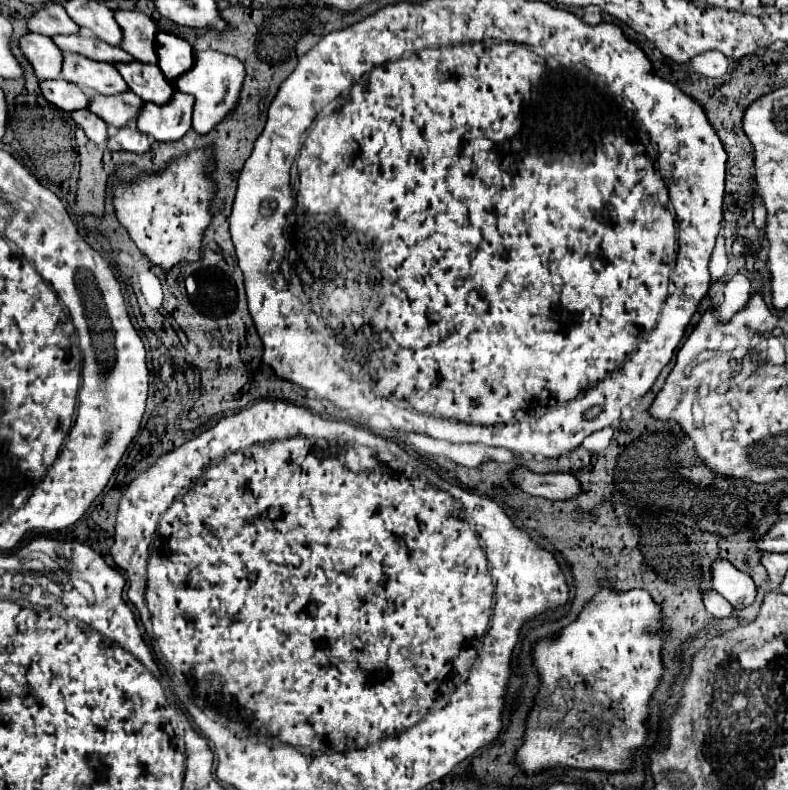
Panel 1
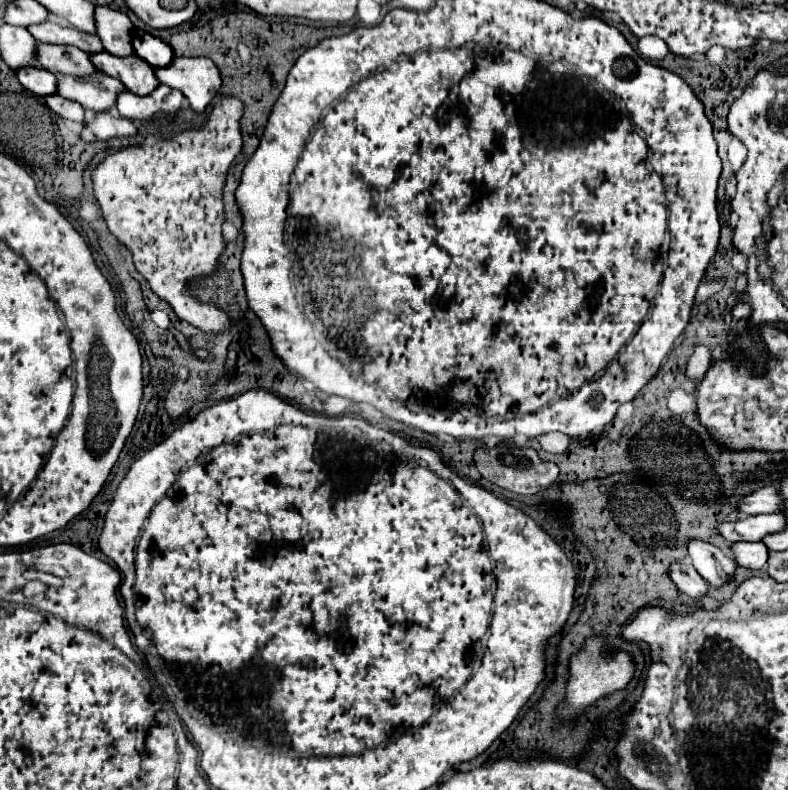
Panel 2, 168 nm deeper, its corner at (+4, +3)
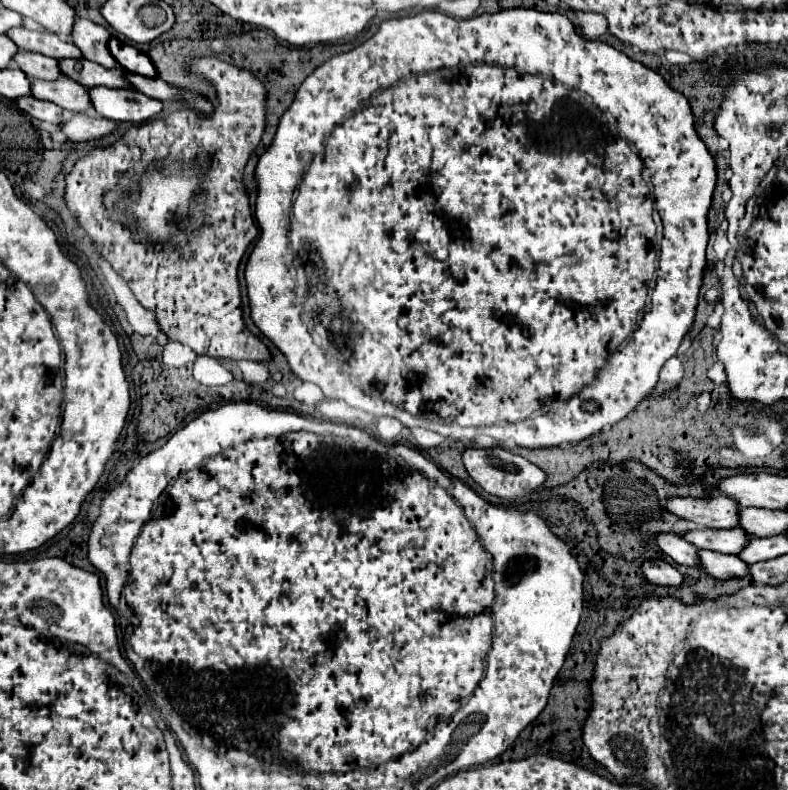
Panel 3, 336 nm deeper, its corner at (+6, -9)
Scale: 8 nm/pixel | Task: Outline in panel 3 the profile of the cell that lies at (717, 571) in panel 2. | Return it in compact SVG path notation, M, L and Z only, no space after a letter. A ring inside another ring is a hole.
M655 533L655 543L659 545L659 549L669 555L673 561L681 563L681 565L689 565L689 567L697 567L697 549L695 545L687 543L683 537L675 535L675 533Z

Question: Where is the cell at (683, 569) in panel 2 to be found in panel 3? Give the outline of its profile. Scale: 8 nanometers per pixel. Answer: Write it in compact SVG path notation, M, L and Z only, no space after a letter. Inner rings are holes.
M647 559L647 561L643 561L641 571L643 571L645 579L655 583L655 585L677 587L677 585L683 583L683 575L675 567L671 567L669 563L665 563L663 559Z

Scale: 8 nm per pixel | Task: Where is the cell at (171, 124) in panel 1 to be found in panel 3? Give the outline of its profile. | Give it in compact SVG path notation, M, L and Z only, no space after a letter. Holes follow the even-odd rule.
M93 87L91 89L91 107L97 115L111 121L127 121L127 123L143 123L155 117L163 103L151 99L143 93L131 89L109 89L109 87Z

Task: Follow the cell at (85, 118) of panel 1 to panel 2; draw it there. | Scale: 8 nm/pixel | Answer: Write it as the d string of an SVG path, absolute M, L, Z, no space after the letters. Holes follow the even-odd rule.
M49 95L49 97L45 97L45 103L49 105L51 111L61 115L63 119L71 119L71 121L85 125L85 109L81 105L77 105L75 101L69 101L61 95Z

